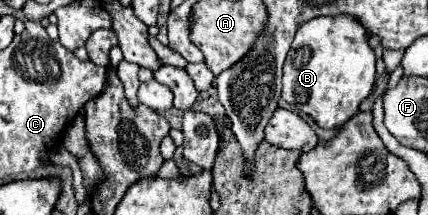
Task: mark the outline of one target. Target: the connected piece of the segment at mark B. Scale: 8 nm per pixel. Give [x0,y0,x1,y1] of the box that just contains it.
[281,17,375,129]

